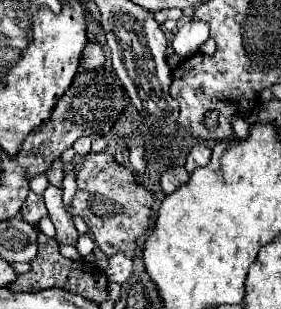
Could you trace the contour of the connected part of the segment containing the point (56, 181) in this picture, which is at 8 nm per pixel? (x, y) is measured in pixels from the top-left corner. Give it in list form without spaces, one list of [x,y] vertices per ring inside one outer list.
[[[55,159],[53,165],[49,167],[49,171],[45,171],[47,179],[51,185],[57,185],[57,187],[63,187],[63,161],[61,159]]]

